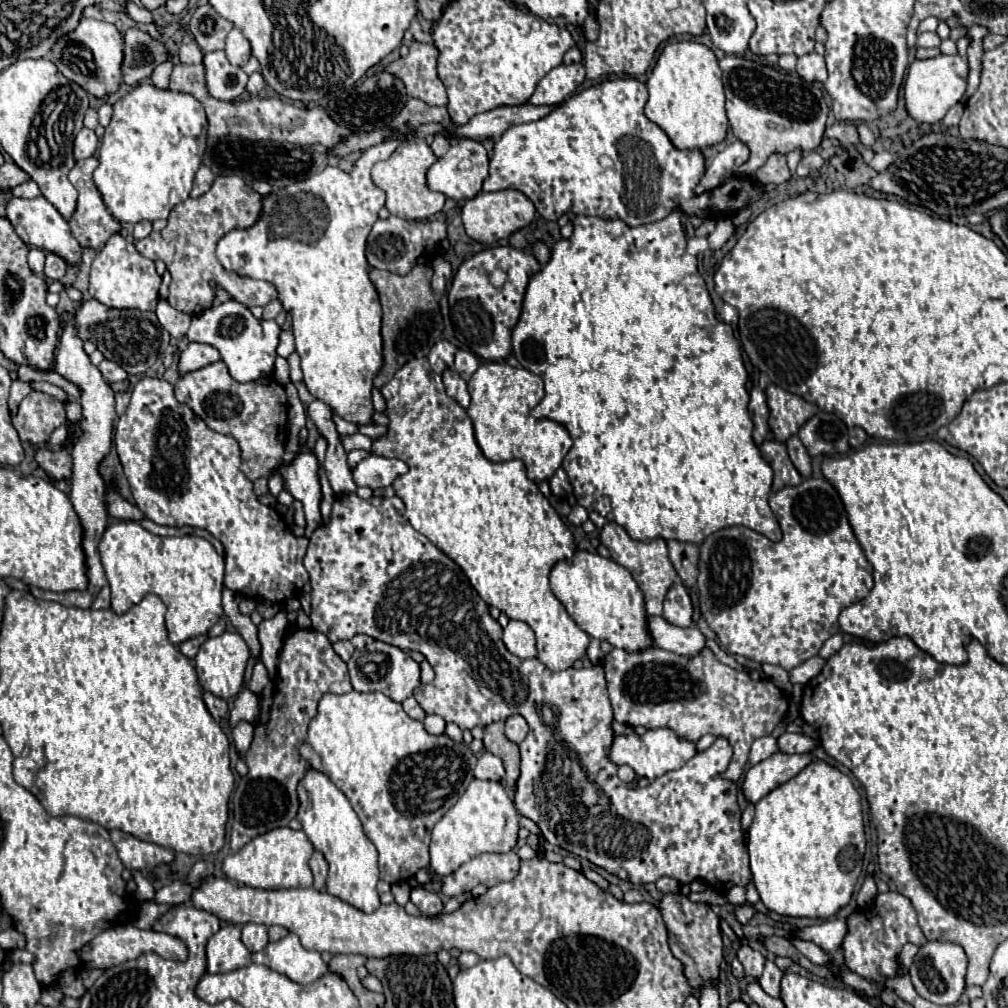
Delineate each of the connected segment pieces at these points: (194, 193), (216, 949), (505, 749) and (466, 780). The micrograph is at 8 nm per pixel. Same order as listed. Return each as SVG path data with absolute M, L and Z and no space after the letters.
M200 165L198 173L196 173L196 177L194 177L194 187L192 187L192 191L190 191L190 197L200 197L202 193L206 193L206 191L210 189L214 177L216 177L216 175L210 171L210 167Z
M232 923L222 925L220 931L210 937L206 947L208 973L228 973L250 965L252 961L246 961L246 953L250 951L240 941L240 927Z
M496 721L484 729L484 747L486 751L502 759L506 767L506 783L514 787L520 777L520 751L518 751L518 745L504 735L502 721Z
M348 691L348 693L342 693L342 695L334 695L334 693L324 693L318 701L318 715L310 721L308 725L308 739L306 739L314 751L320 755L322 759L322 765L324 765L324 773L332 779L332 783L350 799L356 815L360 817L362 821L362 827L364 827L364 833L366 837L374 843L374 847L378 849L378 865L380 865L380 879L384 879L386 883L394 885L394 883L400 883L400 881L408 881L410 877L416 875L416 871L420 867L428 867L428 845L430 845L430 831L432 827L446 815L446 811L462 797L462 793L466 791L466 787L470 785L470 781L474 779L472 771L474 771L474 765L476 765L476 757L474 753L464 745L464 743L456 743L452 741L448 735L430 735L426 733L424 725L420 721L414 721L412 717L408 717L402 709L400 703L392 701L390 697L386 697L384 693L358 693L358 691Z

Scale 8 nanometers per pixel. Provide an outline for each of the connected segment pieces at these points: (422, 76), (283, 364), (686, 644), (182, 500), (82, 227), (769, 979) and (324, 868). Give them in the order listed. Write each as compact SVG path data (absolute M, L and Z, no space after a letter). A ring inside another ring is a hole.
M418 43L410 45L410 53L386 65L382 71L400 79L406 87L408 97L416 97L428 105L446 105L446 89L442 81L434 75L438 61L438 49L432 43Z
M282 357L276 359L276 373L274 373L274 377L276 377L276 381L280 385L288 385L290 383L290 377L288 377L288 361L286 359L282 359Z
M648 617L648 633L652 637L654 647L666 649L678 655L686 655L686 657L694 657L698 649L706 647L706 639L696 625L682 629L682 627L670 625L664 617Z
M142 377L134 385L130 405L116 425L116 451L128 477L134 503L150 521L168 527L192 525L208 529L224 545L228 589L256 601L260 597L270 603L282 603L302 593L302 587L308 583L308 573L302 565L308 539L296 537L282 523L276 509L258 501L252 489L252 481L248 481L238 467L238 441L208 429L208 425L200 417L196 417L188 405L176 401L174 387L168 381Z
M88 157L88 159L76 161L72 171L68 173L70 183L78 191L78 207L76 207L76 213L70 219L70 229L72 229L72 235L76 237L76 241L82 247L92 247L92 249L100 249L108 241L108 237L112 233L120 231L120 223L114 221L114 217L110 217L110 213L106 213L106 207L102 205L102 197L100 197L94 181L92 181L92 173L94 173L96 167L98 167L98 159L96 157Z
M766 961L764 965L764 973L758 979L758 983L762 985L762 989L770 995L770 997L780 997L780 979L782 979L784 971L780 971L776 967L774 961Z
M314 851L312 859L310 859L310 869L314 875L314 889L322 889L324 881L326 881L326 873L328 873L328 863L324 859L324 855L320 851Z

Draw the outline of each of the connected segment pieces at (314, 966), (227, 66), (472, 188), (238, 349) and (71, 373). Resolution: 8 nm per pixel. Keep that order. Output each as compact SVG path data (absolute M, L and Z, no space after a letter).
M294 933L268 943L266 949L258 953L252 953L252 961L278 971L300 985L314 983L318 977L328 973L328 965L322 961L320 953L304 949Z
M212 51L204 55L204 67L206 67L206 83L214 97L222 101L236 101L244 89L248 75L242 67L232 65L224 51Z
M458 141L446 155L442 155L426 173L426 185L430 191L442 193L452 201L466 201L476 197L482 191L482 183L488 177L488 155L480 141Z
M226 301L200 315L194 315L192 325L186 333L188 341L208 343L216 347L222 355L222 361L228 365L230 375L238 383L256 381L256 379L262 379L274 373L278 335L280 335L280 327L276 325L276 321L256 319L248 307L236 301Z
M62 313L60 321L64 325L62 329L62 337L60 337L60 345L58 345L58 355L56 355L56 367L54 371L60 373L64 379L68 379L70 383L74 383L80 389L80 397L78 403L82 407L82 419L78 423L82 435L78 437L78 441L74 443L74 473L72 473L72 491L70 491L70 501L74 505L74 511L80 517L82 523L82 549L86 553L86 574L88 576L88 587L86 591L64 591L64 593L54 593L54 591L44 591L38 587L28 587L28 591L36 597L36 599L46 599L46 601L56 601L60 605L66 607L82 607L88 609L92 605L92 601L96 599L98 591L102 585L106 585L106 575L101 563L100 555L98 555L98 543L102 539L102 533L106 529L106 505L104 505L104 493L106 493L106 485L102 475L98 473L100 461L110 453L112 449L112 423L116 417L116 407L114 407L114 391L112 387L104 381L100 369L96 365L90 363L90 357L86 355L84 347L82 347L82 339L78 337L78 329L74 325L74 317L70 313Z

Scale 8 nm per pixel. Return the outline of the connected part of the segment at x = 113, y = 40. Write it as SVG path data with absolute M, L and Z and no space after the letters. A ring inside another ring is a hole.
M82 17L78 27L66 35L62 35L54 47L50 61L58 67L58 71L78 83L82 89L86 89L94 97L104 97L108 93L118 91L122 83L122 35L112 23L98 21L98 19L88 19Z

